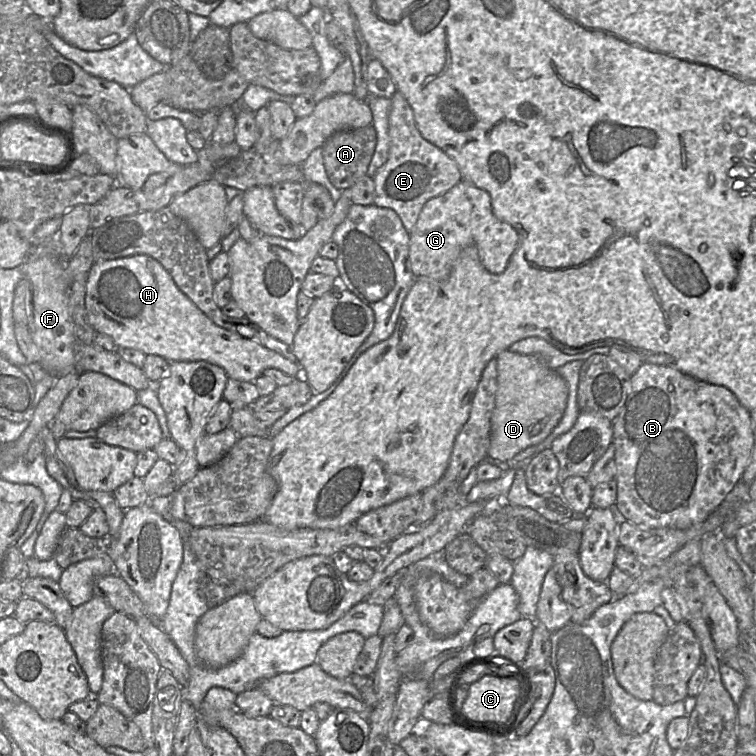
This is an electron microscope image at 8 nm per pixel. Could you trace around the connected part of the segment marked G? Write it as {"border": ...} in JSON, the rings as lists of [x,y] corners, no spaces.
{"border":[[[461,180],[444,194],[424,204],[409,234],[410,267],[415,277],[442,281],[450,275],[461,251],[474,247],[484,268],[492,274],[501,274],[507,268],[518,243],[516,229],[495,216],[490,195],[472,183]]]}

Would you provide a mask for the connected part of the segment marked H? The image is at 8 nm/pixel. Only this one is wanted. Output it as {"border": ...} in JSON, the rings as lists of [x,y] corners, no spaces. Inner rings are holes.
{"border":[[[148,255],[94,262],[86,277],[85,308],[88,321],[97,334],[110,336],[120,349],[140,350],[145,355],[161,356],[168,362],[206,361],[224,369],[228,378],[243,382],[255,382],[269,368],[278,369],[291,377],[296,377],[301,371],[296,361],[216,325],[180,291],[168,271]]]}

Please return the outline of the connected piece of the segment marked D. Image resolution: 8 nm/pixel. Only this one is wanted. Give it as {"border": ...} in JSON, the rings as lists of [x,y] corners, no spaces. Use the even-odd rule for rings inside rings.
{"border":[[[501,351],[497,357],[497,391],[491,417],[488,456],[508,462],[523,450],[540,444],[560,422],[567,405],[568,384],[539,357]]]}

